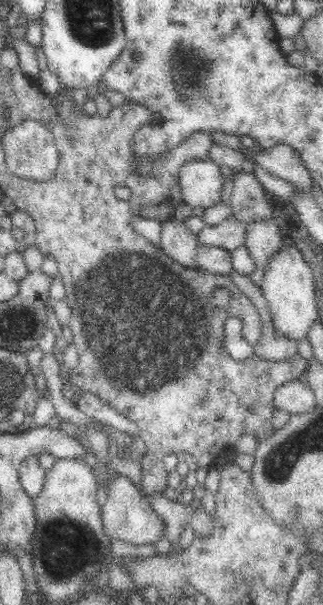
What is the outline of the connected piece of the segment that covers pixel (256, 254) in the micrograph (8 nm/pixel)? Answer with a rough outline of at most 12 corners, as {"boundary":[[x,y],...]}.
{"boundary":[[273,217],[246,224],[244,246],[256,269],[284,245]]}

